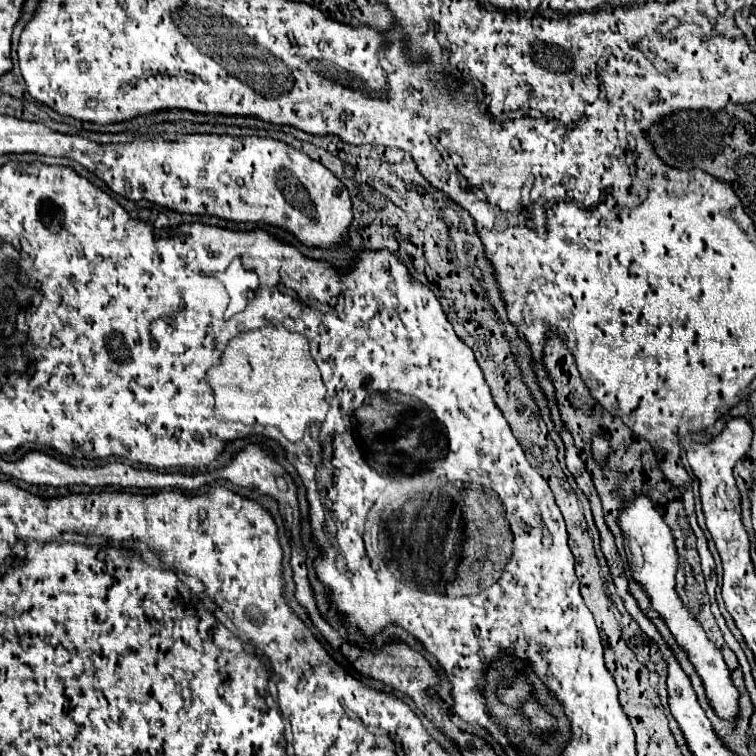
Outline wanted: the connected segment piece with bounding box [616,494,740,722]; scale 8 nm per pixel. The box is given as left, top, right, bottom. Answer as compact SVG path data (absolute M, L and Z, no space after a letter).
M636 494L634 500L620 508L620 518L616 520L622 536L624 536L624 548L630 560L630 578L636 580L642 590L648 594L652 608L658 612L658 616L668 626L670 634L674 636L676 644L688 654L690 664L698 672L702 686L706 690L706 700L714 714L726 722L734 722L740 716L738 708L738 690L732 684L728 666L722 658L722 652L716 648L714 642L708 640L704 628L700 626L698 618L684 606L682 598L676 592L676 570L678 570L678 554L676 544L672 538L672 530L652 504L652 500L646 494Z

